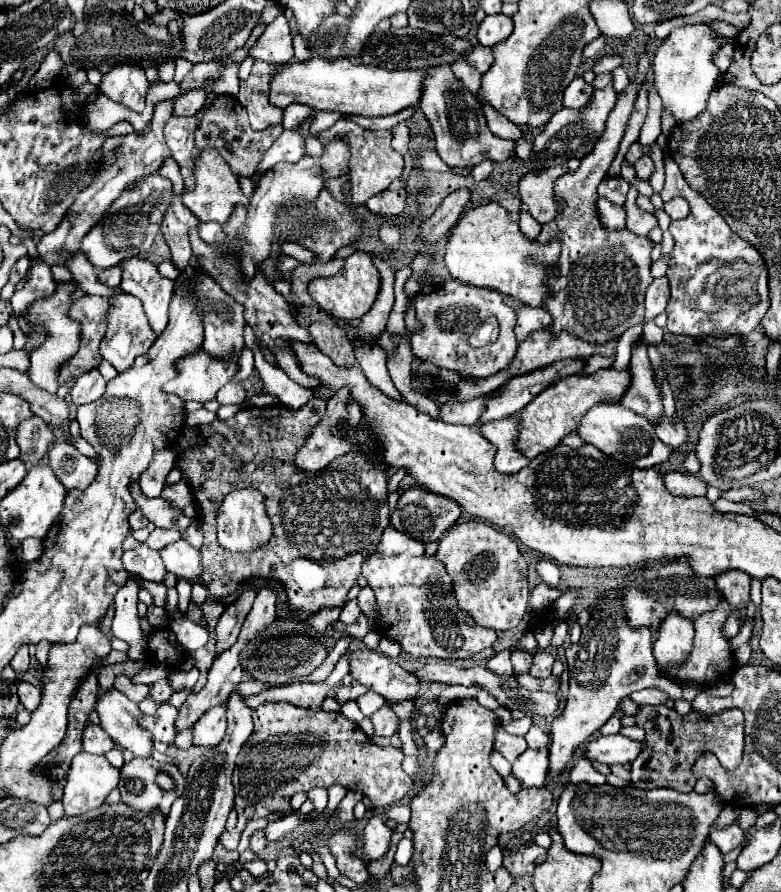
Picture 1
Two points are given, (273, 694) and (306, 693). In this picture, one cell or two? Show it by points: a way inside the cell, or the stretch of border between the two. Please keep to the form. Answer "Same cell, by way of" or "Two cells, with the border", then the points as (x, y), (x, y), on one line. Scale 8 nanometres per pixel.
Same cell, by way of (289, 693)

